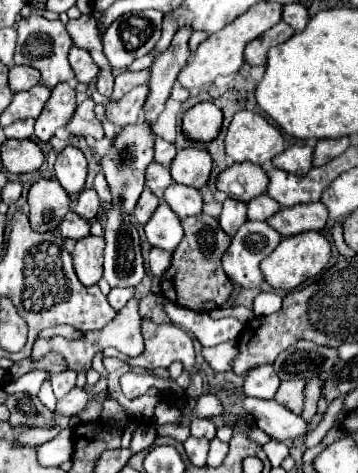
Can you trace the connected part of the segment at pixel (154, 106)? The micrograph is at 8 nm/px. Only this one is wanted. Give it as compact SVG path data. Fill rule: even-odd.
M179 28L179 32L175 32L173 42L167 48L167 52L163 52L163 56L157 56L153 60L151 78L149 78L149 98L143 106L145 120L151 124L163 112L169 92L175 84L175 78L179 76L179 72L183 70L183 66L187 64L187 60L191 56L191 50L189 50L191 34L193 34L191 28Z

